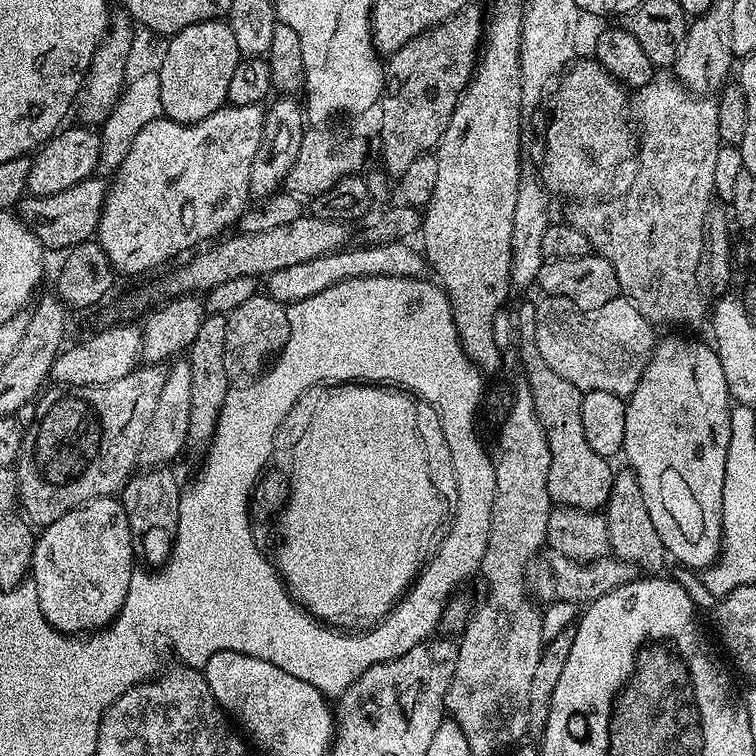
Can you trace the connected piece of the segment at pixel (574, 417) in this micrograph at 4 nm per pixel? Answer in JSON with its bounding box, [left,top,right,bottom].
[514,302,614,512]

